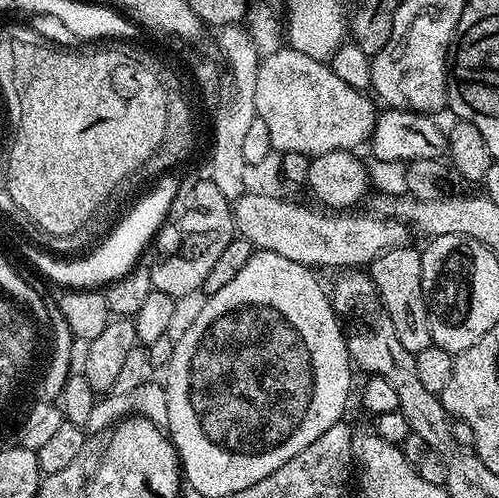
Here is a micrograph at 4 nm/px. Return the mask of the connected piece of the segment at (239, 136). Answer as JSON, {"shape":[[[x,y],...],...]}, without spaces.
{"shape":[[[240,24],[222,28],[216,40],[220,45],[224,45],[229,62],[232,62],[236,85],[231,88],[232,94],[228,96],[227,104],[219,113],[216,158],[214,161],[208,162],[207,173],[215,183],[215,187],[219,187],[219,191],[223,191],[223,195],[232,203],[238,201],[247,191],[247,185],[245,185],[247,166],[243,159],[243,143],[246,140],[251,121],[257,115],[255,111],[255,79],[257,78],[257,68],[261,66],[261,58],[257,56],[255,43],[252,41],[248,28],[242,27]]]}

